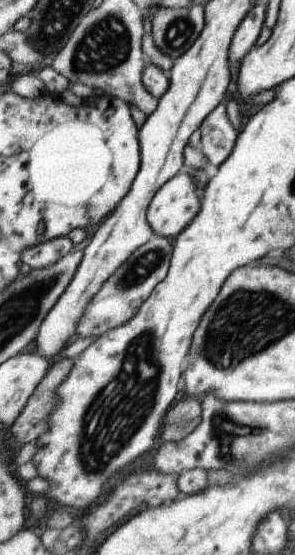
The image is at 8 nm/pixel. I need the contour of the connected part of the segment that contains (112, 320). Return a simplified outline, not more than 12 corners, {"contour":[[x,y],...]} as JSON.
{"contour":[[154,237],[96,294],[83,338],[128,324],[168,276],[175,245]]}

